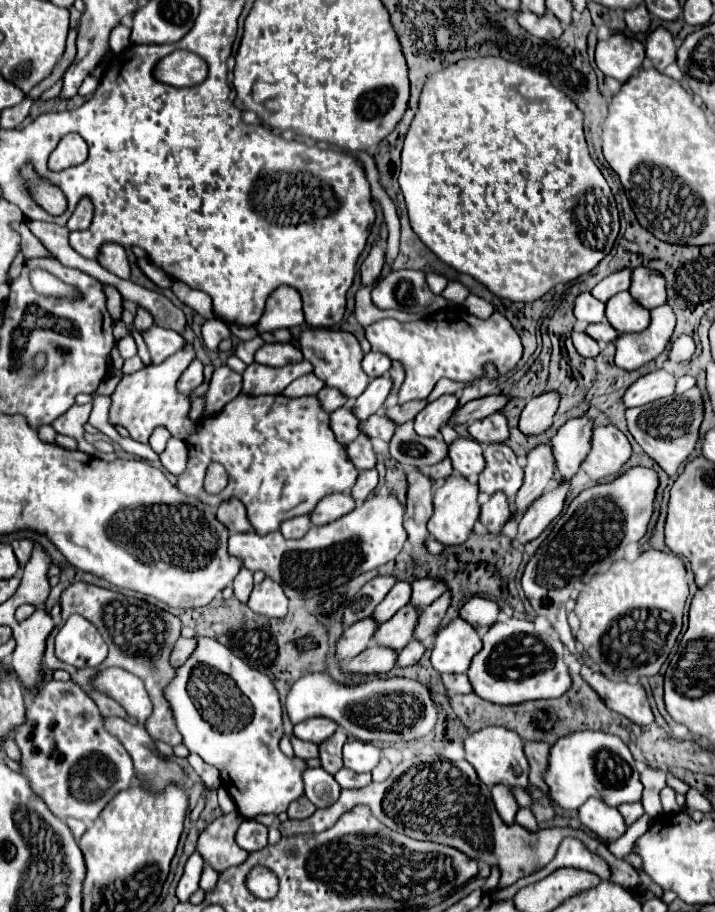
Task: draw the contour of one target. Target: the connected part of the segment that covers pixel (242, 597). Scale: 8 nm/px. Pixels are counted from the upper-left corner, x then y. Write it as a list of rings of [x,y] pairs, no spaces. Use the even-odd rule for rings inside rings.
[[[242,568],[234,578],[234,596],[240,602],[246,602],[250,592],[252,592],[252,572],[248,568]]]

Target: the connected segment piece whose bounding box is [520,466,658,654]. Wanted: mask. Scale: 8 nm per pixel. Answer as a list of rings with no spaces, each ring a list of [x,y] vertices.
[[[630,468],[612,482],[582,490],[568,506],[568,510],[556,520],[552,534],[540,544],[536,554],[528,560],[522,574],[522,590],[538,616],[548,618],[562,644],[576,654],[576,640],[566,622],[566,602],[574,590],[574,584],[582,574],[598,564],[606,570],[620,558],[618,544],[624,548],[630,542],[638,542],[648,528],[654,510],[654,496],[658,488],[658,474],[652,468]]]

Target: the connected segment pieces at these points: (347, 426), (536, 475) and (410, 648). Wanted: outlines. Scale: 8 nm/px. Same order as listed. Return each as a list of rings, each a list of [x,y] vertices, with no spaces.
[[[344,404],[342,408],[338,408],[338,410],[334,410],[330,414],[330,428],[332,428],[336,440],[342,446],[348,444],[348,442],[352,442],[360,434],[358,424],[360,424],[360,420],[354,416],[350,404]]]
[[[548,444],[536,446],[528,458],[526,458],[526,476],[524,476],[524,484],[522,488],[516,492],[514,498],[510,498],[510,520],[516,516],[522,516],[528,506],[538,500],[546,486],[552,484],[552,476],[556,474],[554,468],[554,456],[552,456],[552,448]]]
[[[410,640],[410,644],[406,644],[406,648],[402,648],[402,652],[398,652],[398,658],[396,658],[396,666],[400,668],[406,668],[406,666],[412,666],[416,664],[422,654],[424,654],[424,646],[418,642],[418,640]]]

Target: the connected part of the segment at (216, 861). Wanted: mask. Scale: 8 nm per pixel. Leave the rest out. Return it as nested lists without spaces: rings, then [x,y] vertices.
[[[238,812],[222,814],[214,822],[210,822],[198,838],[196,850],[216,872],[224,872],[230,866],[238,866],[248,858],[248,854],[234,842],[238,826]]]

